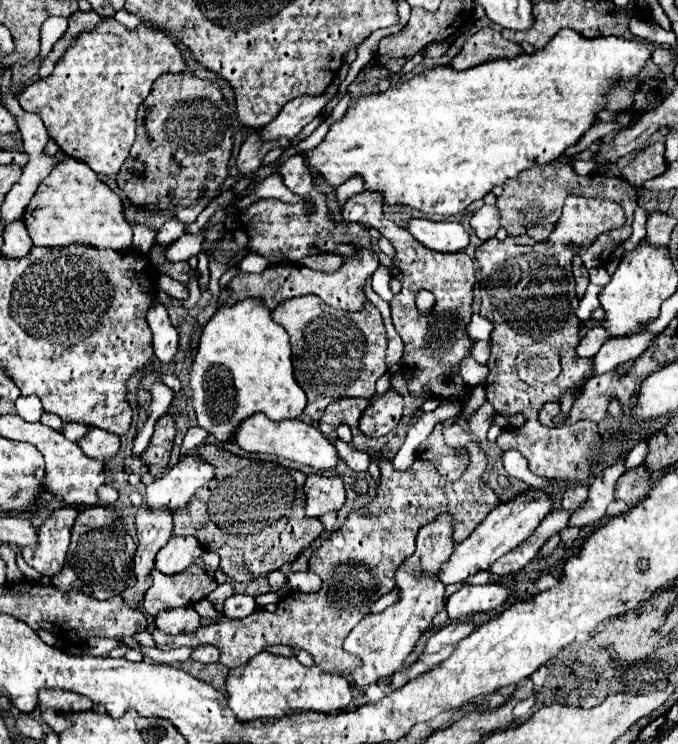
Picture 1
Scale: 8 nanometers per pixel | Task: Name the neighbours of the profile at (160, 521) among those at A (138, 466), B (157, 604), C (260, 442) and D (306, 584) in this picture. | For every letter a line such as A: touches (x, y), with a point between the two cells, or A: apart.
A: apart
B: touches (149, 583)
C: apart
D: apart

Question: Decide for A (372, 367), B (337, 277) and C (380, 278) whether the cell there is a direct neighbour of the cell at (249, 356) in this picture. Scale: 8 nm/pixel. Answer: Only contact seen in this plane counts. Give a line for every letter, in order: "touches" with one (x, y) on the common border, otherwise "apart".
A: touches (291, 359)
B: touches (251, 298)
C: apart

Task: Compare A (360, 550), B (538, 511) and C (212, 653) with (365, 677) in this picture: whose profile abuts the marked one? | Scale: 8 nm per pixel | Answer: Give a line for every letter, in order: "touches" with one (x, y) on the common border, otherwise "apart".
A: touches (416, 537)
B: touches (442, 565)
C: apart

